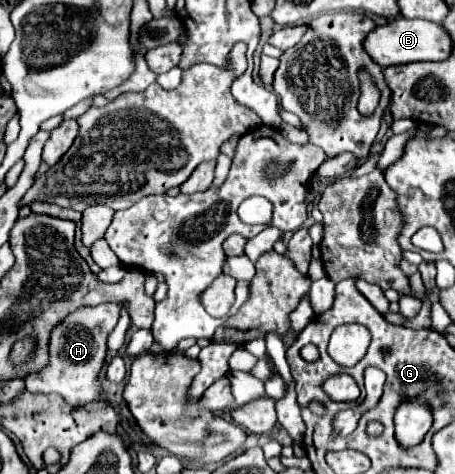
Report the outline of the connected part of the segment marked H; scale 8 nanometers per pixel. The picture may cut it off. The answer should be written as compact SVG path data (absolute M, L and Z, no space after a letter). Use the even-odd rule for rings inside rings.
M105 302L91 310L75 310L75 314L71 314L71 318L65 318L53 330L53 336L51 336L51 346L49 346L51 364L47 366L47 370L29 374L25 378L27 390L33 394L57 392L63 398L67 398L67 402L71 402L73 406L79 406L79 402L99 400L103 390L97 382L97 376L99 376L99 370L105 360L107 336L119 320L119 310L121 310L121 306L117 302Z

